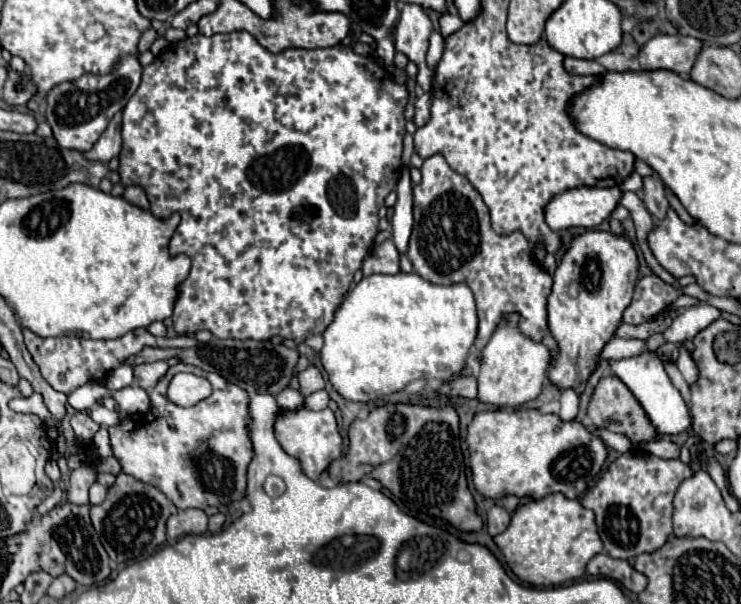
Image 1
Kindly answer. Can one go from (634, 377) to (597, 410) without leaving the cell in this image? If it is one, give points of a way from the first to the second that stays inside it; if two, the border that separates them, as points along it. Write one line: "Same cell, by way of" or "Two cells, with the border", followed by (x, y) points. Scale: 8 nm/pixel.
Two cells, with the border (611, 375), (619, 377), (628, 386), (628, 389), (638, 399), (657, 431)

